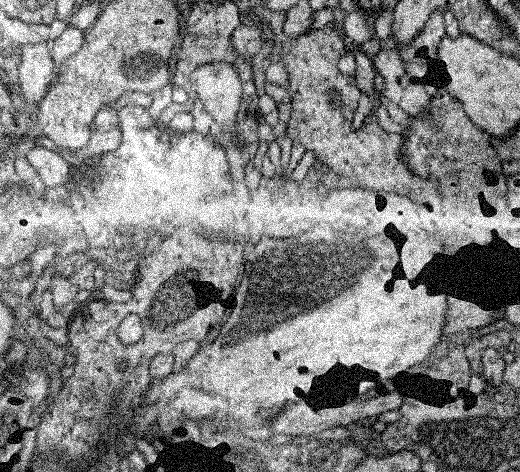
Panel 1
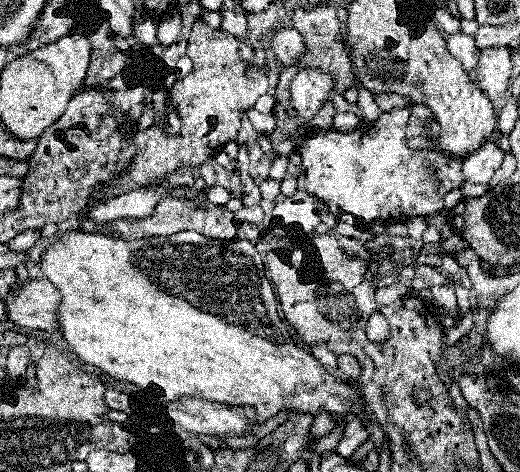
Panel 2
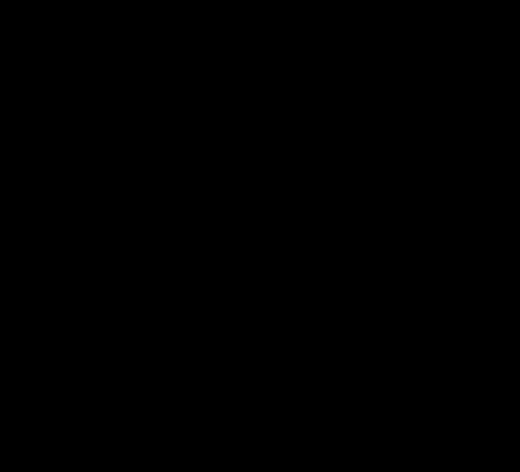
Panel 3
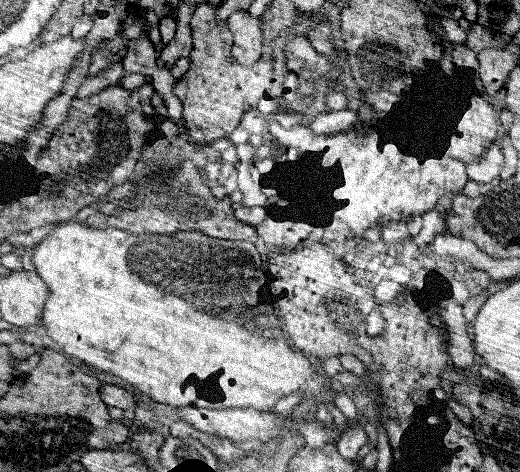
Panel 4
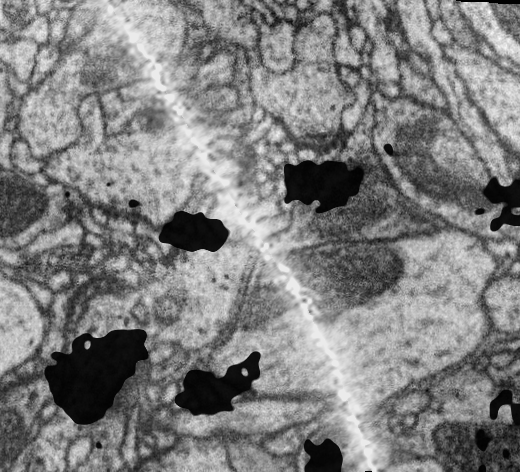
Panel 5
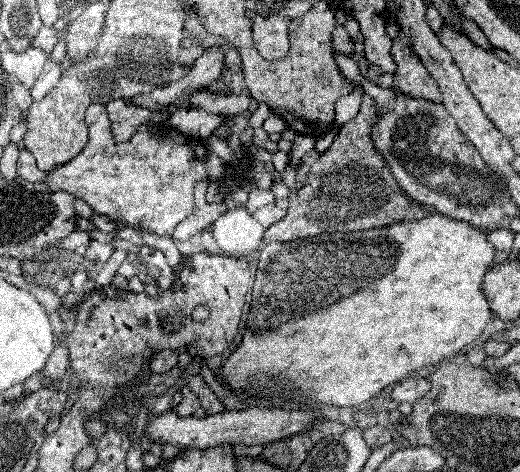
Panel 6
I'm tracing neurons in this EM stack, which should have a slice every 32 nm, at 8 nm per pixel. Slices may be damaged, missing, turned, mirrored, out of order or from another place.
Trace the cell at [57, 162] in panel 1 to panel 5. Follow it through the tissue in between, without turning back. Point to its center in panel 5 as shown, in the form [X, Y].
[21, 157]

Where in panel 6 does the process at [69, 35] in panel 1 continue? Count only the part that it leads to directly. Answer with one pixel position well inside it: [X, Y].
[48, 79]

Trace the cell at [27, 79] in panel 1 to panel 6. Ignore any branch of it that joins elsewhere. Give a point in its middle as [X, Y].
[26, 66]

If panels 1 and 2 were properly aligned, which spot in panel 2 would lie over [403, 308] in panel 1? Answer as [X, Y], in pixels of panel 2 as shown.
[106, 308]

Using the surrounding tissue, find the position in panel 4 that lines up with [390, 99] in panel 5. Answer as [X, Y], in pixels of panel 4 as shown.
[134, 90]

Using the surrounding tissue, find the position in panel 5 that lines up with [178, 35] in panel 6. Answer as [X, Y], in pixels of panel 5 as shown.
[182, 45]

